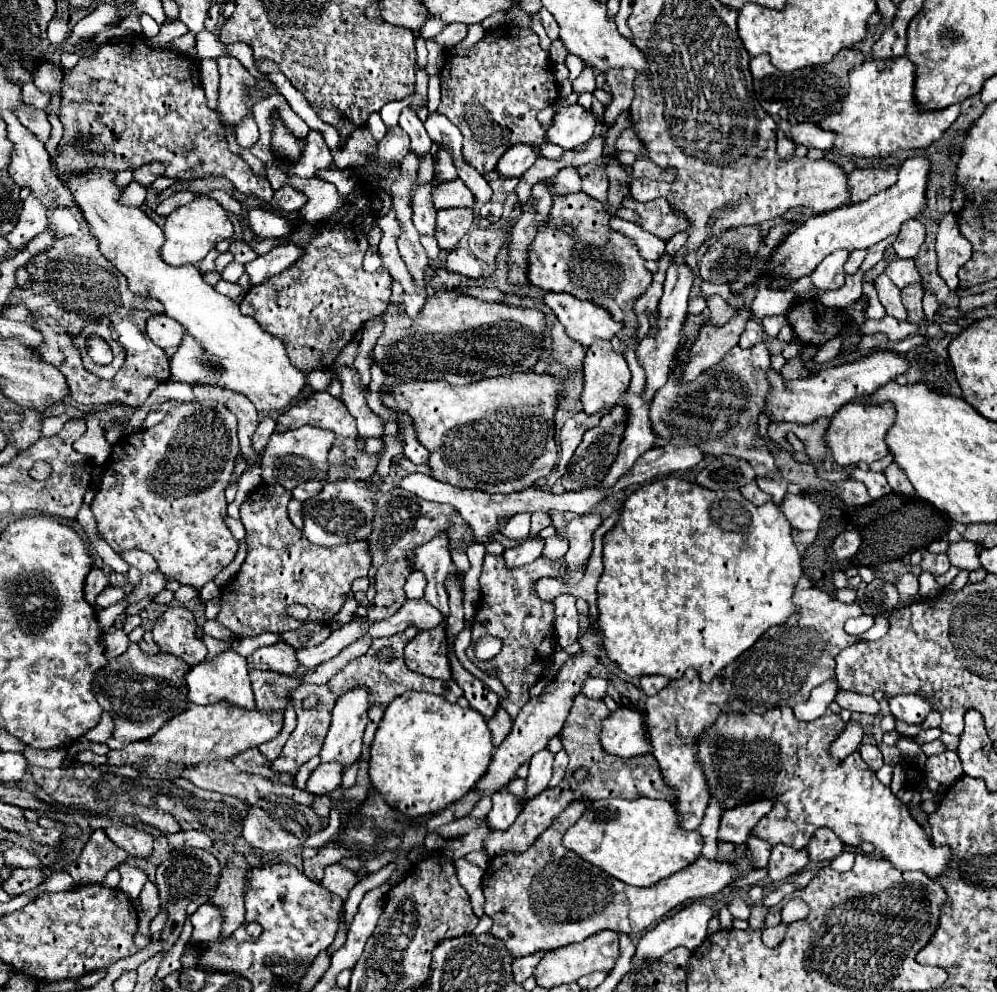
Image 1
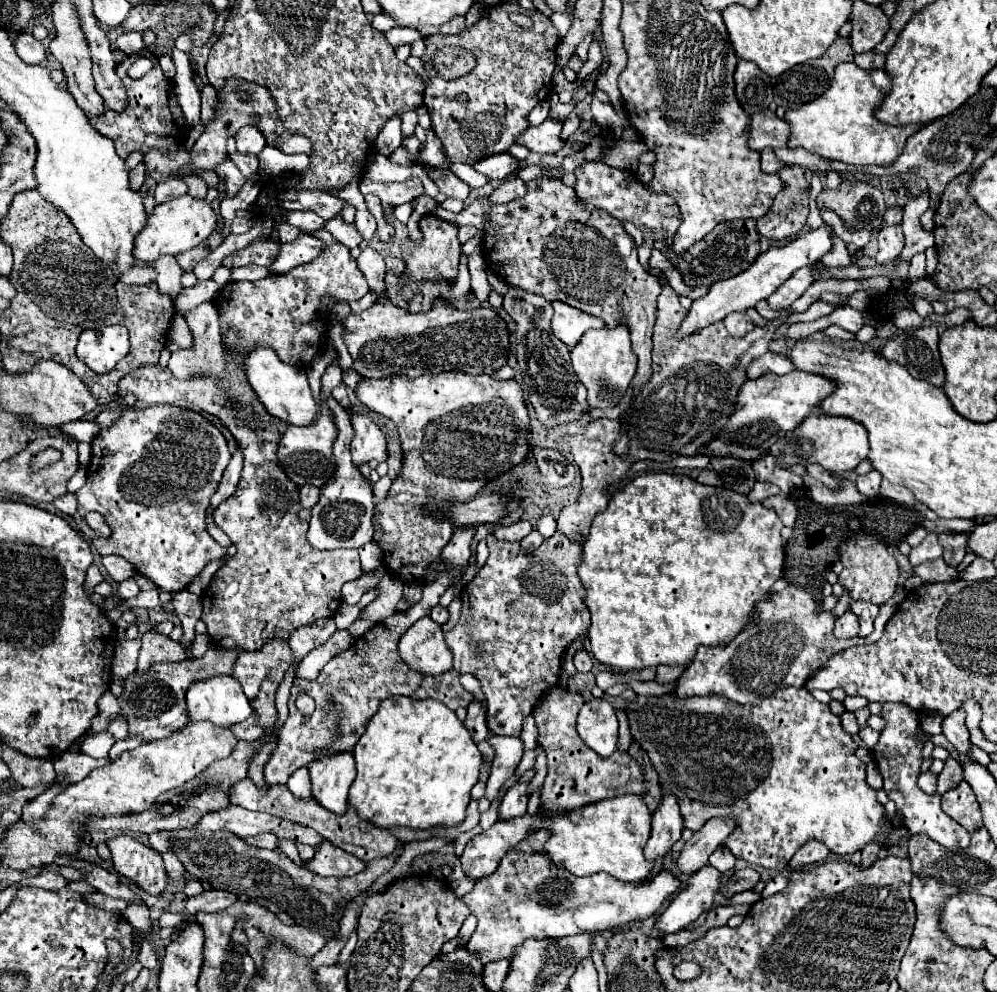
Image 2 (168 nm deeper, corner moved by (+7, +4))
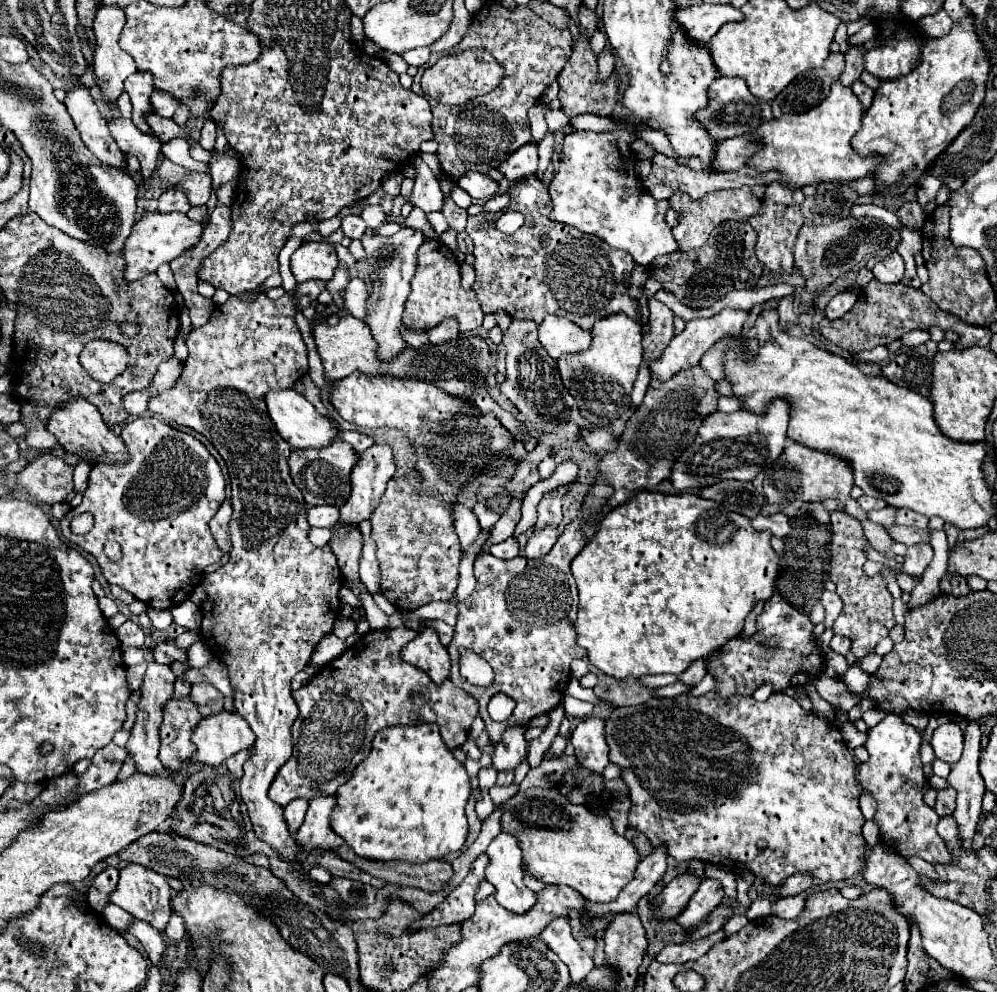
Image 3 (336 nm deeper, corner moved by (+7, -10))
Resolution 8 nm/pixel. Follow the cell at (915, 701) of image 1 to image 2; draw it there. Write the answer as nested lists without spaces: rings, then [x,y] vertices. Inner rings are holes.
[[[883,703],[879,715],[885,719],[885,729],[879,733],[879,741],[873,747],[873,759],[883,777],[883,789],[889,795],[889,799],[895,801],[897,811],[903,817],[903,825],[909,829],[911,835],[923,833],[947,849],[955,847],[965,849],[969,845],[969,833],[957,821],[951,821],[951,817],[943,813],[939,795],[927,795],[917,785],[917,777],[921,773],[921,763],[923,763],[921,749],[925,743],[917,741],[921,733],[917,713],[903,703]]]

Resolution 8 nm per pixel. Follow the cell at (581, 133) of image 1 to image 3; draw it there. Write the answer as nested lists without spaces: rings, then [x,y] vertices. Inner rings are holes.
[[[527,143],[523,147],[519,147],[519,151],[511,153],[509,159],[505,159],[499,165],[499,171],[503,171],[503,175],[511,181],[517,181],[521,177],[527,175],[535,175],[539,165],[539,153],[537,153],[537,143]]]

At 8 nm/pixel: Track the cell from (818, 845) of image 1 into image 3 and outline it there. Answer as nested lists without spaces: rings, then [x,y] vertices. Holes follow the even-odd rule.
[[[799,873],[799,875],[791,875],[791,877],[787,877],[785,883],[781,885],[779,893],[781,893],[783,897],[787,897],[787,895],[799,895],[799,893],[807,891],[811,885],[813,885],[811,875],[803,875],[803,873]]]

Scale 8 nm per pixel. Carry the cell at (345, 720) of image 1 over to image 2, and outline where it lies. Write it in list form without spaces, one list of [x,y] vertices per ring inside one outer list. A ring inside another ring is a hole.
[[[351,753],[323,757],[309,765],[313,799],[327,811],[347,811],[347,793],[355,779],[355,759]]]

